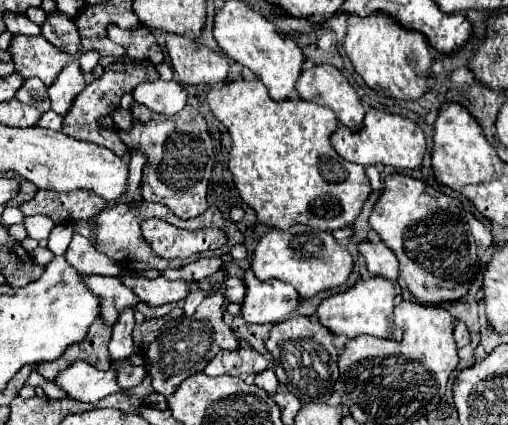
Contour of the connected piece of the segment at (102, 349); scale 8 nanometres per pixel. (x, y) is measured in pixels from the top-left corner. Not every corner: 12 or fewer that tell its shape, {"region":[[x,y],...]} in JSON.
{"region":[[101,318],[83,342],[69,346],[57,360],[41,362],[37,372],[53,380],[75,360],[97,370],[109,368],[111,328]]}

